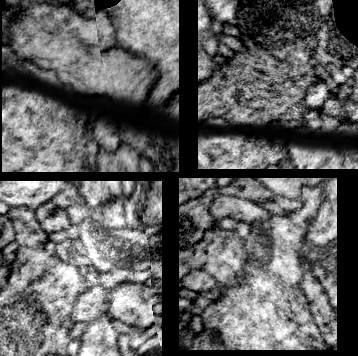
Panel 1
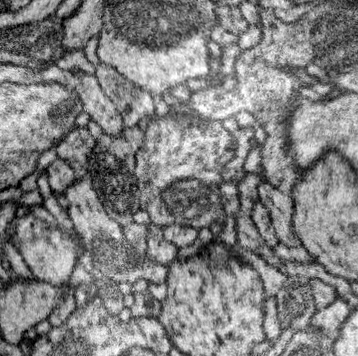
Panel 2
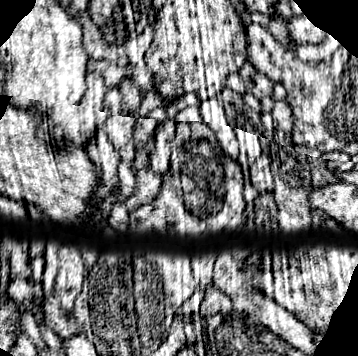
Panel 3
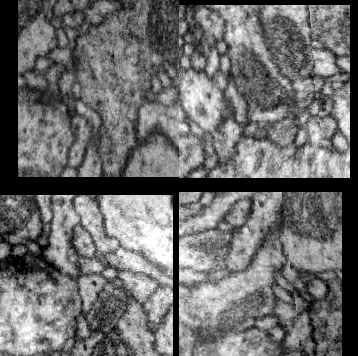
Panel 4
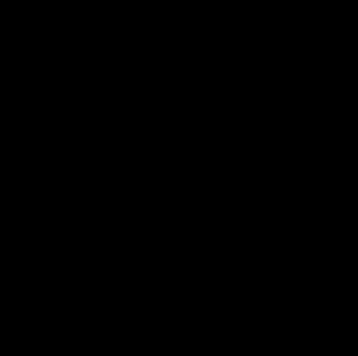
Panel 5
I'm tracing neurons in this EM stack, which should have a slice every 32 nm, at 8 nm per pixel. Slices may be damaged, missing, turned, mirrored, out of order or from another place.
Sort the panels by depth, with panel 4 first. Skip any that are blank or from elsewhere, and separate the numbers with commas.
4, 1, 2, 3

